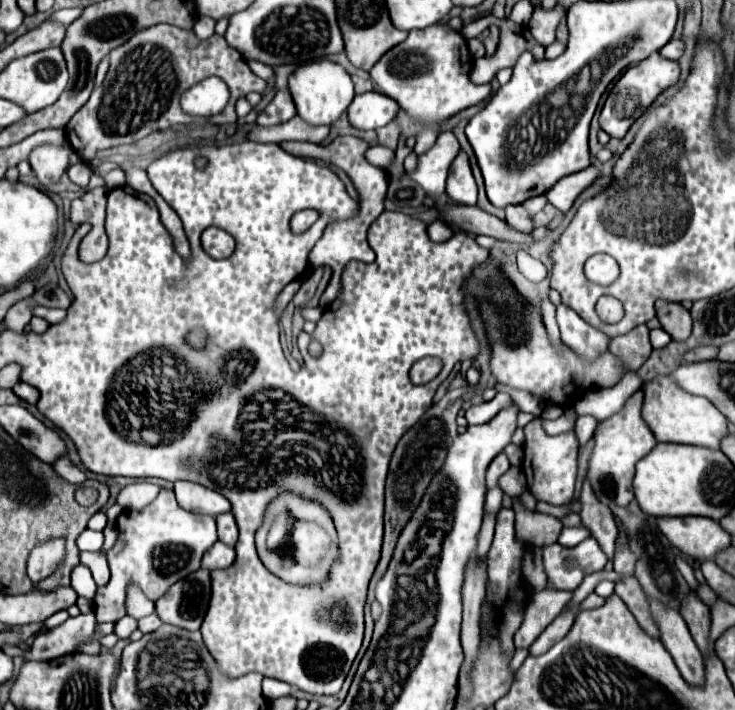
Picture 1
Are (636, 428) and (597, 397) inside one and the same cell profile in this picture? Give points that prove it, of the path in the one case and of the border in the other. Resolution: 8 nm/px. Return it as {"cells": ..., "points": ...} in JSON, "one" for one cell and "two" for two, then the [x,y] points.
{"cells":"two","points":[[598,423],[618,415],[618,412],[622,411],[624,404],[630,399],[630,396],[633,396],[634,392],[641,389]]}

